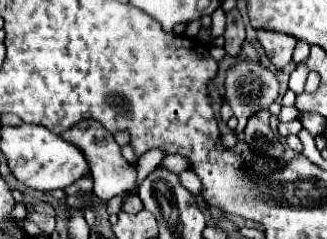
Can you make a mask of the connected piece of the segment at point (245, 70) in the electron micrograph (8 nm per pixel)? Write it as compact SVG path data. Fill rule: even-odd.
M239 61L227 73L227 103L233 107L239 119L239 133L243 131L247 119L259 111L267 109L279 91L275 75L259 63Z

